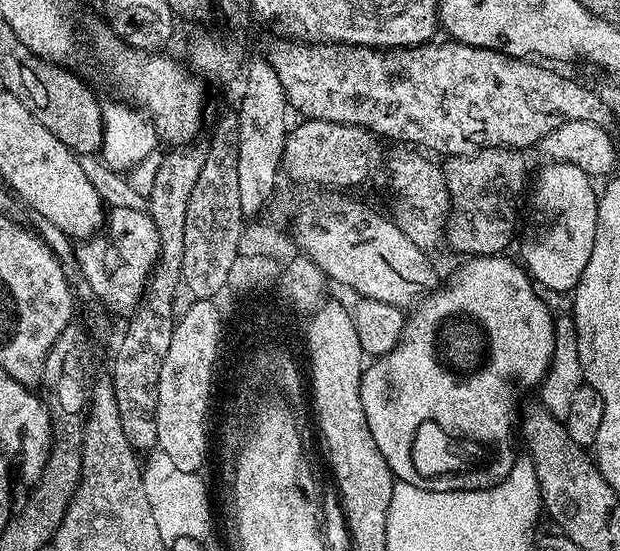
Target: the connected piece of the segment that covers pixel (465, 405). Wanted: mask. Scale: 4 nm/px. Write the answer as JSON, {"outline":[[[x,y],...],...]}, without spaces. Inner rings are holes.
{"outline":[[[504,254],[500,255],[478,255],[464,260],[465,263],[449,279],[446,287],[438,286],[405,321],[405,327],[401,330],[401,339],[397,346],[390,349],[387,355],[378,355],[362,370],[361,373],[361,400],[363,401],[363,413],[367,417],[367,429],[371,429],[371,437],[375,437],[375,445],[379,445],[379,453],[383,453],[383,461],[393,471],[394,480],[410,483],[419,489],[429,489],[430,491],[478,491],[484,487],[492,487],[492,475],[507,477],[509,467],[514,461],[514,456],[509,454],[509,448],[505,445],[505,431],[515,431],[515,415],[513,411],[513,387],[533,387],[536,388],[545,374],[549,372],[549,366],[553,360],[553,350],[555,349],[555,315],[549,312],[549,307],[540,299],[538,288],[532,279],[529,278],[524,266],[520,262],[505,259]],[[421,419],[437,419],[445,423],[445,427],[453,427],[465,431],[465,435],[477,435],[477,439],[493,439],[497,447],[501,447],[501,463],[493,467],[493,471],[485,471],[485,475],[475,473],[469,474],[469,479],[456,479],[453,483],[429,483],[427,479],[413,475],[409,468],[409,439],[413,436],[413,427],[421,423]]]}

